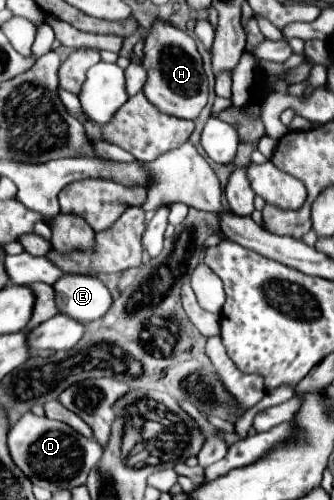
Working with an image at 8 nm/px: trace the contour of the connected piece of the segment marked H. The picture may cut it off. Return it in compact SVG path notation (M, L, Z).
M155 21L145 41L143 65L147 69L143 93L155 107L159 107L159 111L181 119L195 119L201 113L207 103L207 79L195 39L165 21Z

